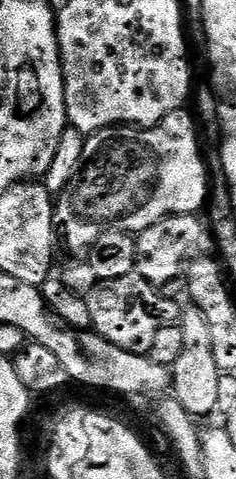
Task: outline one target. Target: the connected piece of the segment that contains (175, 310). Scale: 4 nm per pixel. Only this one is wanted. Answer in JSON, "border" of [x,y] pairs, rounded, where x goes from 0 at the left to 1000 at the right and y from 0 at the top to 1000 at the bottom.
{"border":[[[576,566],[504,582],[415,587],[369,616],[390,693],[487,716],[487,724],[521,724],[521,733],[627,741],[640,714],[657,710],[657,691],[695,678],[737,676],[775,651],[771,639],[750,639],[699,620],[712,618],[686,605],[623,591],[623,582],[606,582]]]}

